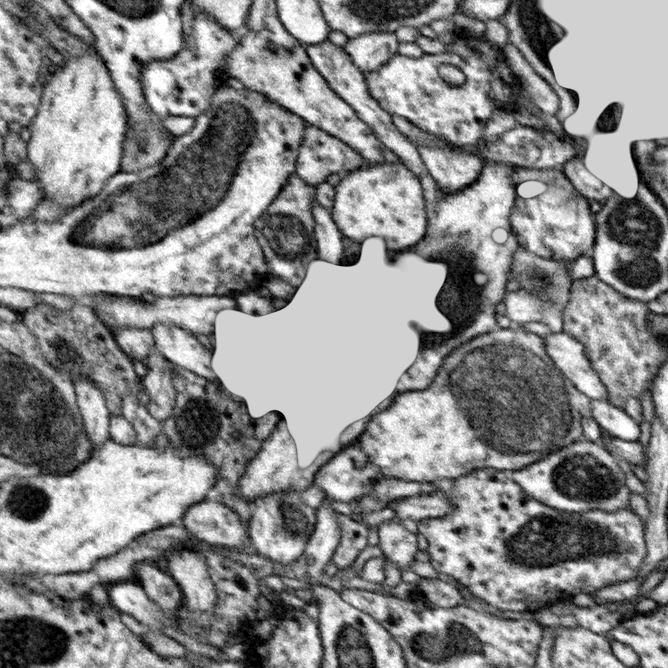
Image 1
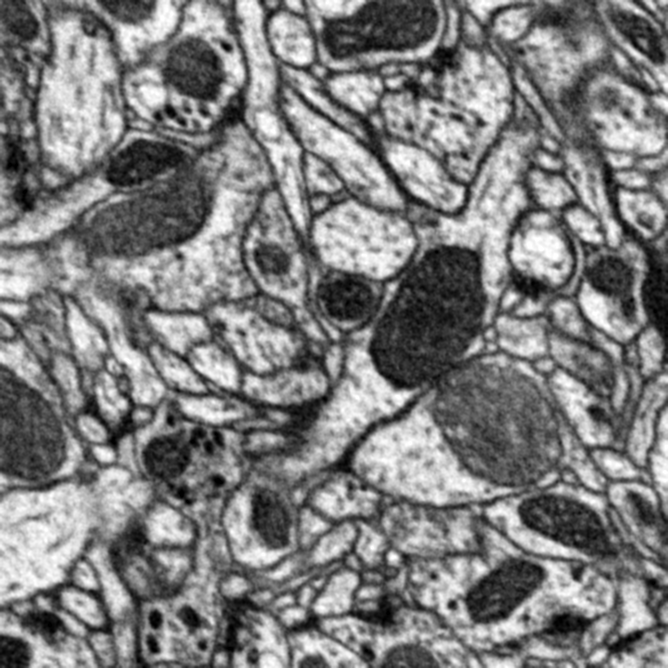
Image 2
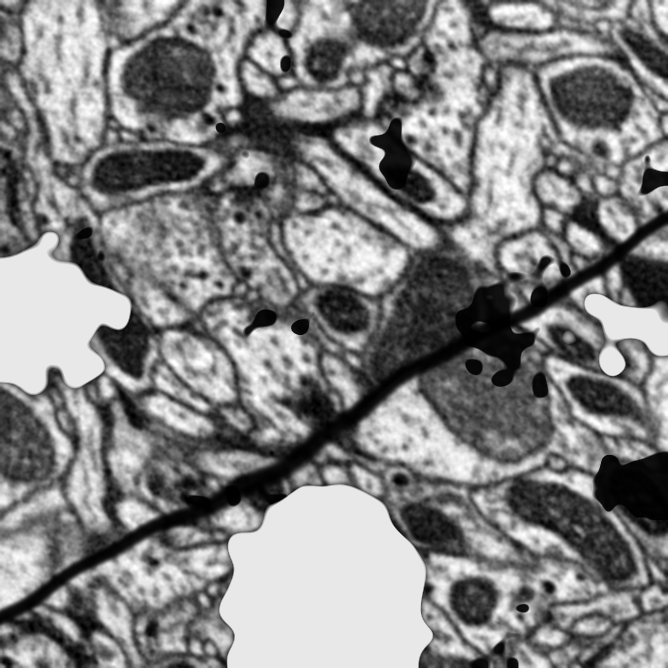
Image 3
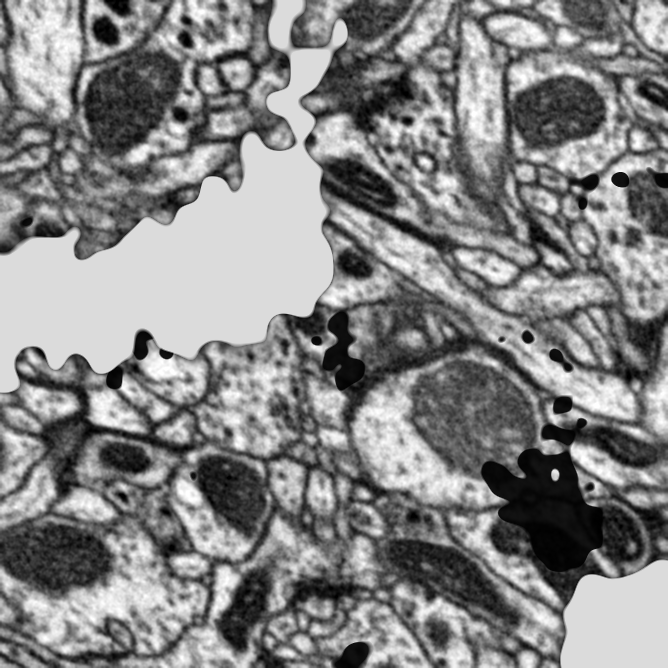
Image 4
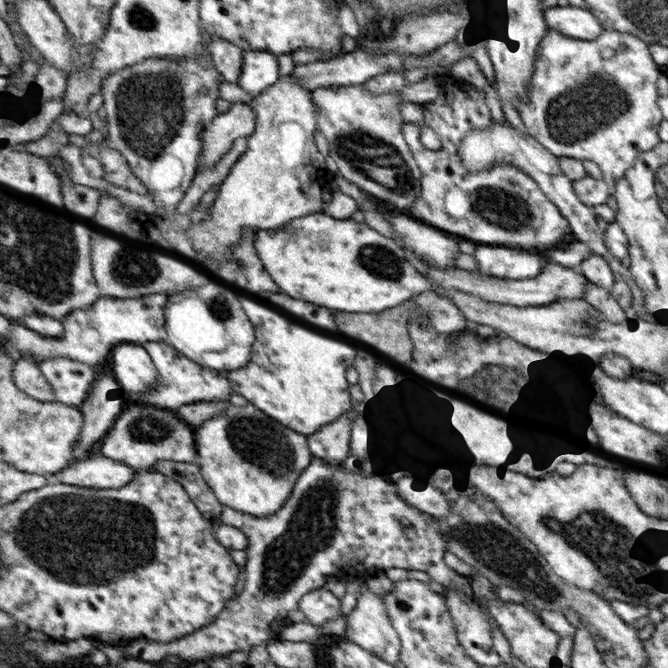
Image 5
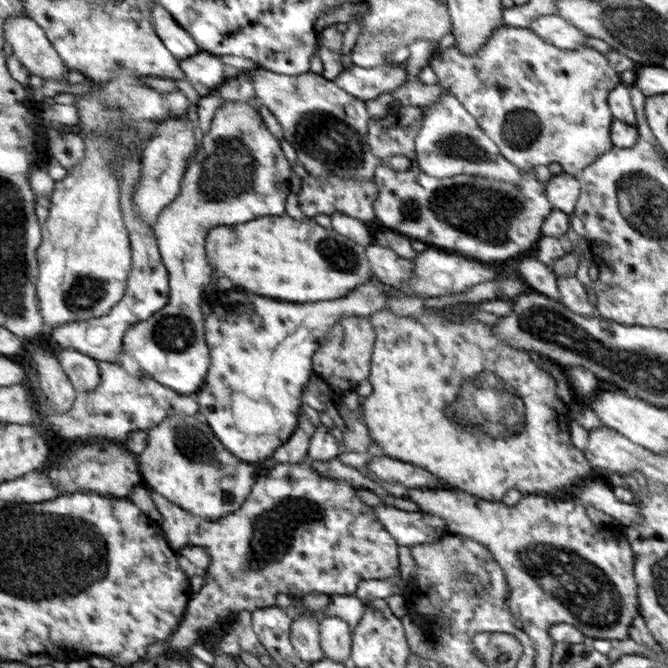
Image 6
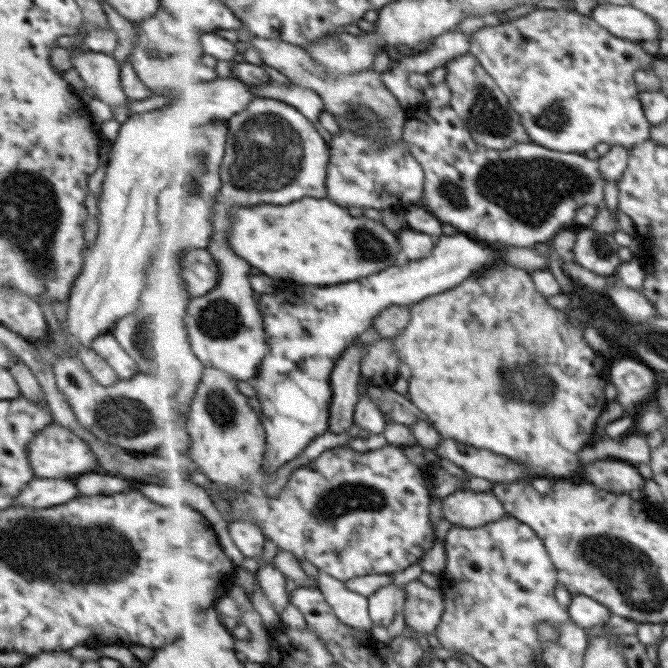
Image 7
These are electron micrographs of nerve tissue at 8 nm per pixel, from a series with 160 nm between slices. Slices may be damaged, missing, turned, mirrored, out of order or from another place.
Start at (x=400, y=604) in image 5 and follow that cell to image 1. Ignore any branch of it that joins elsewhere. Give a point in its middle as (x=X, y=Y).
(x=458, y=650)

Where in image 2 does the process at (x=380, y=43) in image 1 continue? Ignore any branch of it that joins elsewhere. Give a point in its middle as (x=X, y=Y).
(x=362, y=91)

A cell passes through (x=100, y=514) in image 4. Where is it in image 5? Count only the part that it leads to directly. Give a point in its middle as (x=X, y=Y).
(x=99, y=472)

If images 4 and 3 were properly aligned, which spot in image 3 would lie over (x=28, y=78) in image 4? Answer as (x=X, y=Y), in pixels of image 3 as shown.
(x=51, y=68)

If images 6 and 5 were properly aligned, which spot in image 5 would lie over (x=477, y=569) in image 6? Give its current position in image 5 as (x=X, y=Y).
(x=524, y=547)

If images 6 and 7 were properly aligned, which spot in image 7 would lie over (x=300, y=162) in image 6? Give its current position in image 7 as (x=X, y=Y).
(x=341, y=145)

